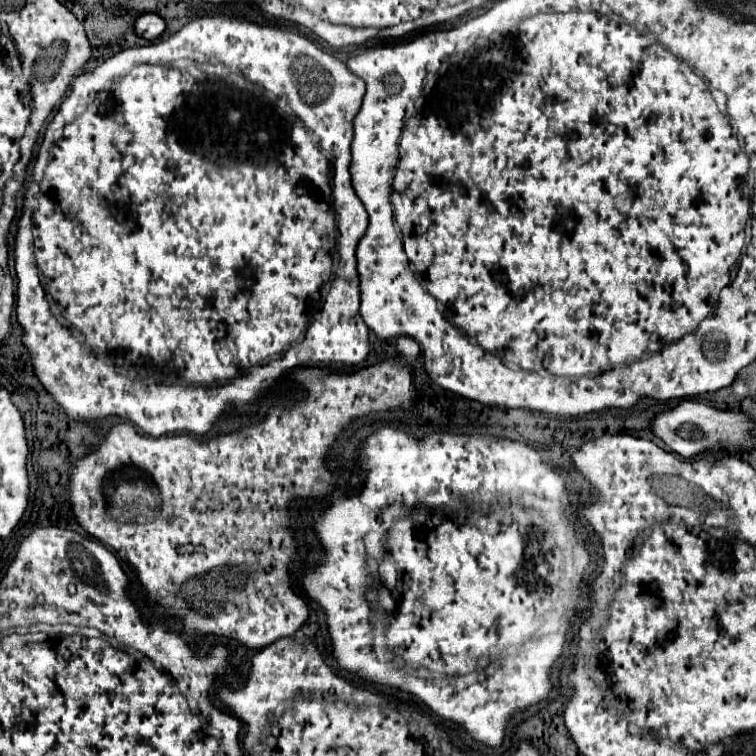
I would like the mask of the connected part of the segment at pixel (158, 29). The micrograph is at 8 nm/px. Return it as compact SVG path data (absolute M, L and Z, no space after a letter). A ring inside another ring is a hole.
M143 14L137 22L135 22L135 32L147 40L153 40L153 38L159 38L167 28L167 22L159 16L159 14Z

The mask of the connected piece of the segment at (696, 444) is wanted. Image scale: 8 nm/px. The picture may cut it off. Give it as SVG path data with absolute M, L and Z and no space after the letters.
M685 400L675 408L657 412L651 420L651 432L683 458L691 458L699 452L713 450L719 446L747 448L751 444L751 436L749 436L751 430L753 430L753 422L747 420L745 414L729 412L729 410L715 410L707 404L699 404L699 402L691 402L691 400Z

